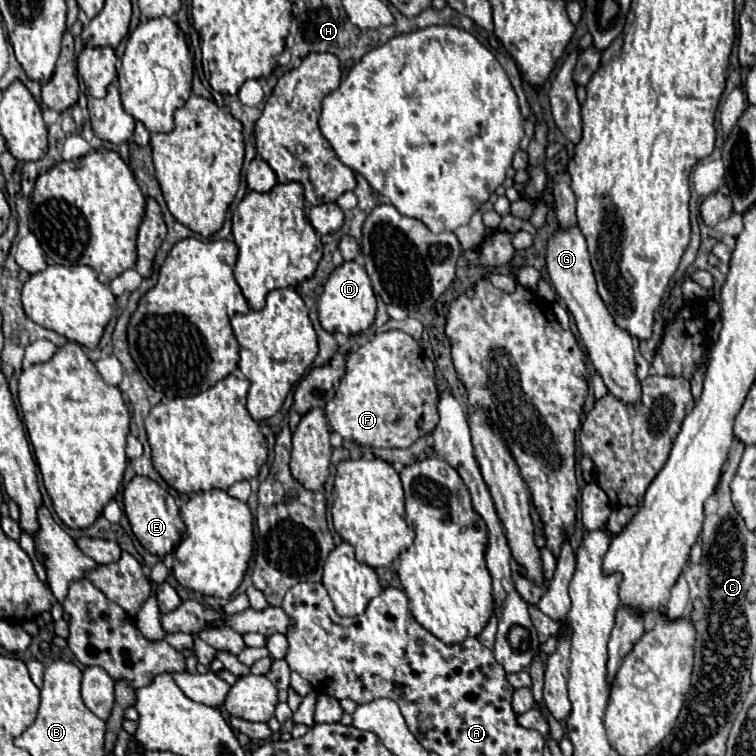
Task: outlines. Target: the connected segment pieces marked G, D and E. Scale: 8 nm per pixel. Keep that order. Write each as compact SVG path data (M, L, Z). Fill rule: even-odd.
M556 227L556 231L550 235L546 247L546 271L556 293L572 313L580 339L588 349L594 369L604 379L608 393L612 393L626 405L640 405L640 379L636 377L634 341L626 331L614 325L612 315L606 311L606 305L602 303L596 291L596 281L588 259L586 241L578 227Z
M346 261L330 273L328 281L324 283L324 291L318 299L318 315L322 327L330 333L340 331L344 335L352 335L352 333L366 331L374 323L376 297L370 285L370 277L360 263Z
M136 475L126 485L126 489L124 489L124 511L128 515L128 521L132 525L136 539L152 555L164 557L166 553L172 553L184 535L184 521L180 519L178 505L174 501L174 497L166 489L162 489L156 481L152 481L150 477L138 477Z

